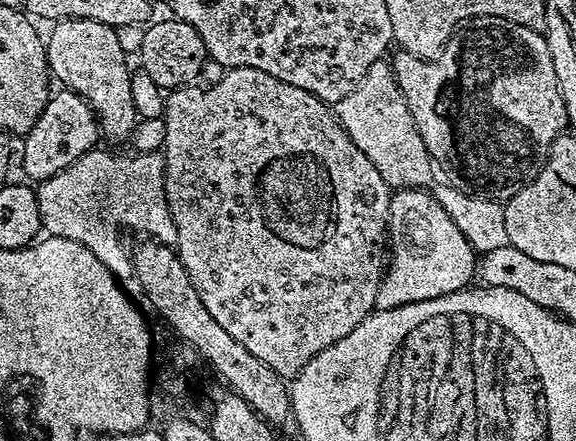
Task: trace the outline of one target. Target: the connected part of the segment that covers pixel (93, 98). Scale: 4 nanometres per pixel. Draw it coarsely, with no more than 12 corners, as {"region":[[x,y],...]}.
{"region":[[56,21],[50,76],[87,103],[104,138],[137,114],[119,30]]}

